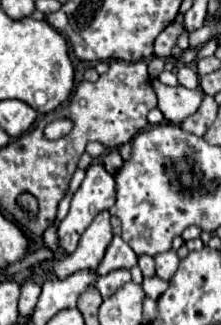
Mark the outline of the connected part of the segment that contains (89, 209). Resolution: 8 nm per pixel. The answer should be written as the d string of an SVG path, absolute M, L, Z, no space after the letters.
M91 163L87 175L71 199L71 209L67 217L59 223L59 245L63 251L73 253L83 231L91 225L97 213L113 207L115 203L115 179L109 175L101 163Z

